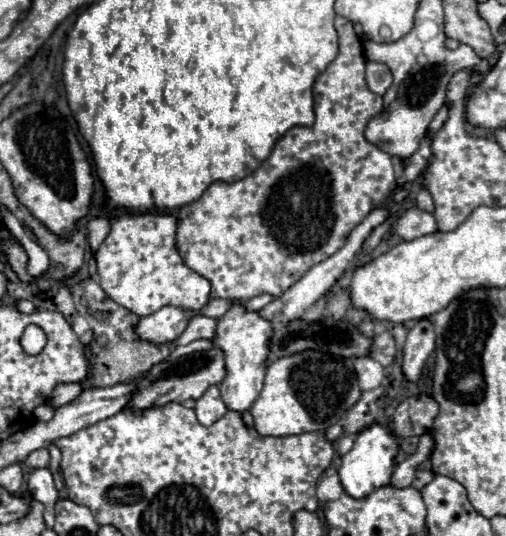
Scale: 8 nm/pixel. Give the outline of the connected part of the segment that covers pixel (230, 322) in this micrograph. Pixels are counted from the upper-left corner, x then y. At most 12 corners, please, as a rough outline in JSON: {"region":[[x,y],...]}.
{"region":[[236,302],[212,340],[176,346],[170,360],[220,348],[218,386],[244,412],[264,386],[274,326]]}

